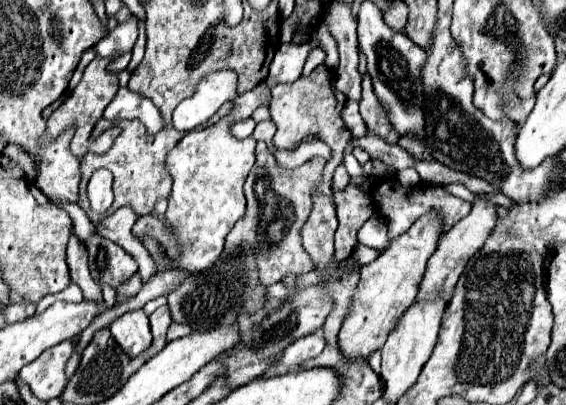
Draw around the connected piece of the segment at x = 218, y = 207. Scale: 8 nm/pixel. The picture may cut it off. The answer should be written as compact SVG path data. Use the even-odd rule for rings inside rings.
M260 83L256 89L238 95L234 99L232 111L224 115L218 123L200 131L198 129L190 131L168 153L166 163L174 179L174 185L168 197L166 221L178 233L178 241L180 241L178 269L198 273L212 267L212 263L216 263L216 259L222 253L224 237L230 233L236 221L244 217L246 197L244 197L242 185L256 161L256 155L254 155L256 141L252 137L236 139L230 127L236 121L248 119L256 107L268 105L268 101L270 101L270 95L266 93L264 83Z

